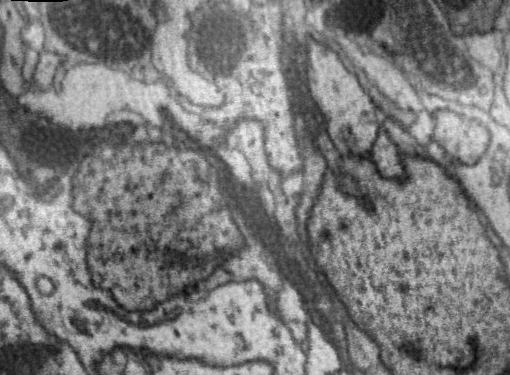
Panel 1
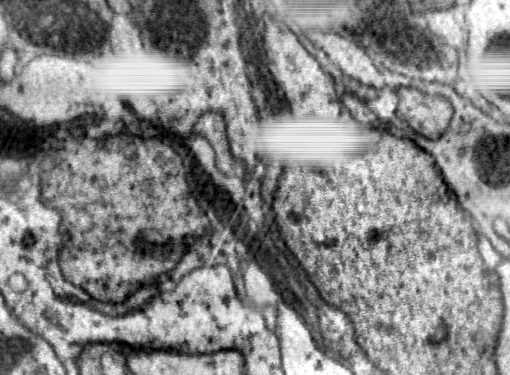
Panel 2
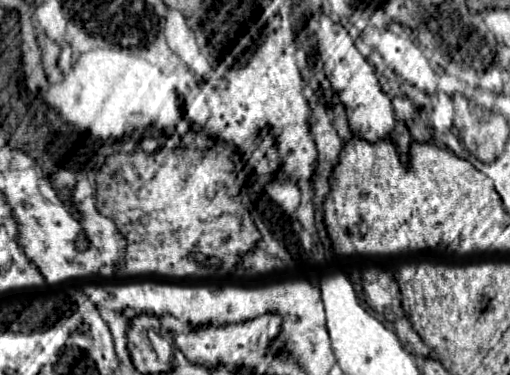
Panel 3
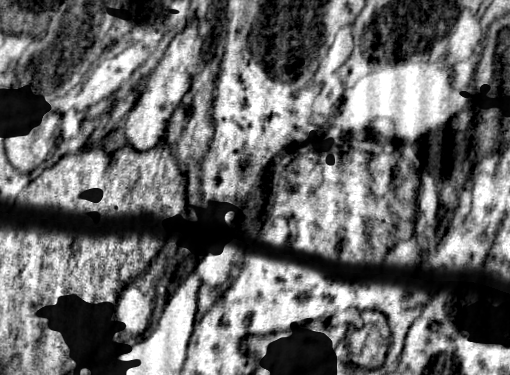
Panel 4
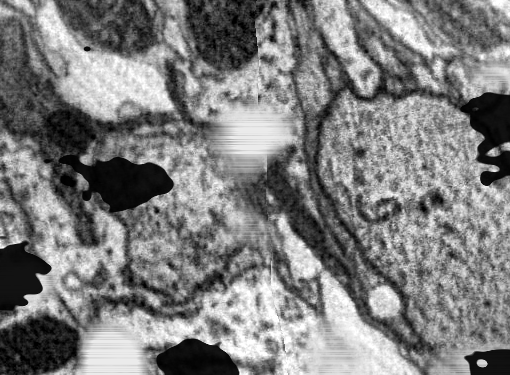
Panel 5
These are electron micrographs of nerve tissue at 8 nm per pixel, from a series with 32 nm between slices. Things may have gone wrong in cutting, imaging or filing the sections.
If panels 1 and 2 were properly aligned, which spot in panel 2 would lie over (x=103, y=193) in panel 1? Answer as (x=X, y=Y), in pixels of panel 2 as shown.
(x=69, y=186)

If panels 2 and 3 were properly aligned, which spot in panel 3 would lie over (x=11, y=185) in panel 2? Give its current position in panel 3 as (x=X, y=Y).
(x=66, y=194)

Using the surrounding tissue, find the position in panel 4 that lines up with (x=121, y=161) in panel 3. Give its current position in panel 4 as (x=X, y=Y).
(x=394, y=164)

